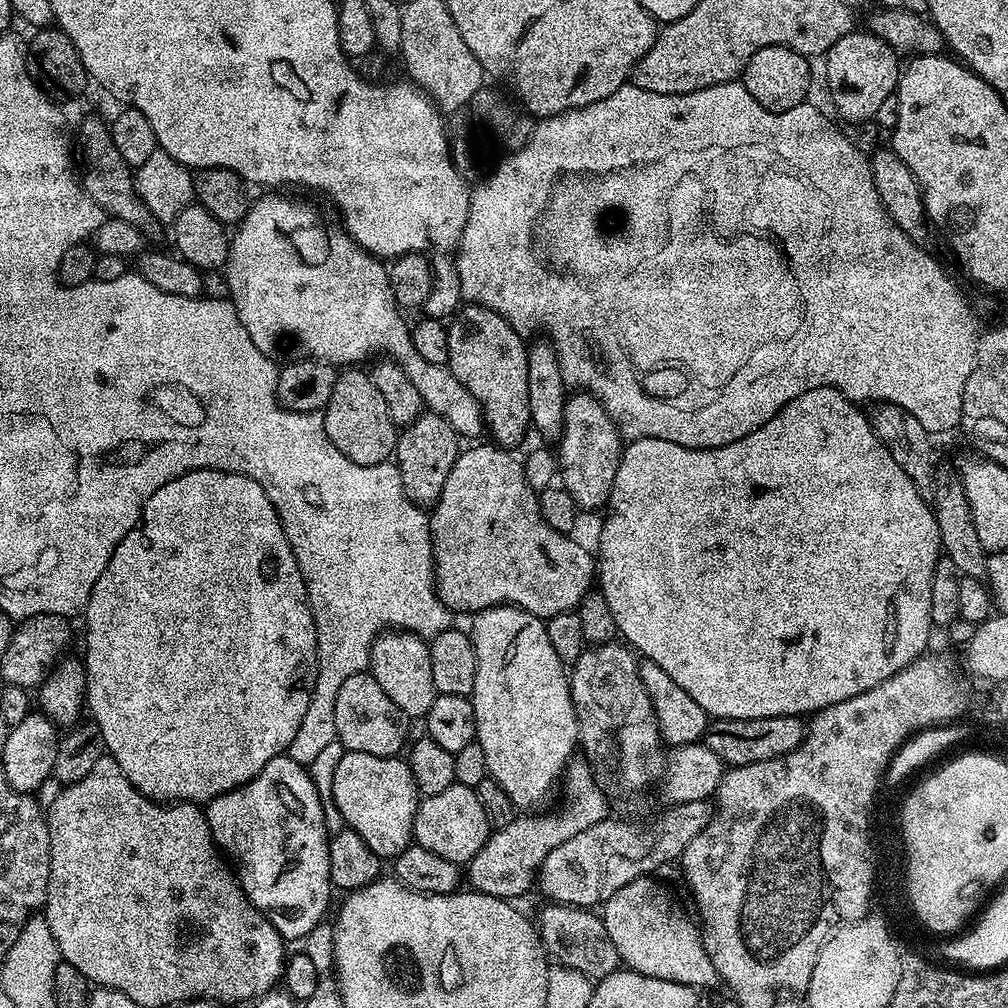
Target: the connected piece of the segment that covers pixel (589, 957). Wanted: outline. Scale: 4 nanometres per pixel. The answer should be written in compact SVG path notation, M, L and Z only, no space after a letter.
M555 902L545 905L540 912L540 920L538 919L538 931L545 952L557 965L572 968L596 982L621 967L618 950L614 950L614 942L610 942L610 934L606 934L604 921L595 911Z

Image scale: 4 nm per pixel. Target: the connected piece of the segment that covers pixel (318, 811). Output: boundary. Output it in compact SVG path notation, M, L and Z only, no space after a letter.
M286 754L275 756L249 784L207 801L206 815L217 849L224 854L229 852L236 859L240 887L248 895L248 902L264 914L285 941L310 935L319 926L334 889L328 853L330 833L309 769Z

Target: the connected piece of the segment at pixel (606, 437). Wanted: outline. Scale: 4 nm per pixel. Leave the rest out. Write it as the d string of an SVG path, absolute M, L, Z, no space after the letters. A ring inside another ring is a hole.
M576 390L564 401L564 433L558 441L558 476L562 486L574 498L577 509L600 510L609 503L614 478L618 474L620 455L626 444L612 415L604 409L604 404L587 390Z

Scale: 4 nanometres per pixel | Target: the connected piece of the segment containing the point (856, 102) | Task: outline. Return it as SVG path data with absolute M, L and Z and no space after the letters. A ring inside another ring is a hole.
M854 30L846 34L846 38L838 38L826 57L828 63L828 92L832 95L832 104L836 112L844 120L852 124L860 124L863 120L871 121L878 114L878 108L886 98L897 91L902 64L896 61L897 49L892 48L880 36L871 31Z

